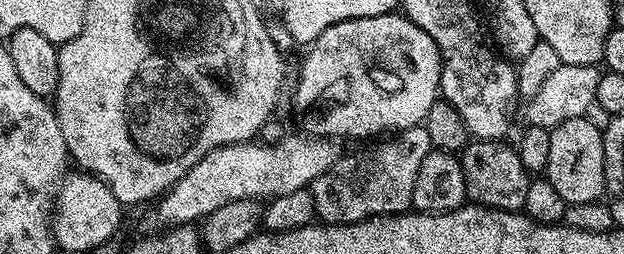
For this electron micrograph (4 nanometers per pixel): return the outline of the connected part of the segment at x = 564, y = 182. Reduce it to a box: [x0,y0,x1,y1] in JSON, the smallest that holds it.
[546,116,605,206]

